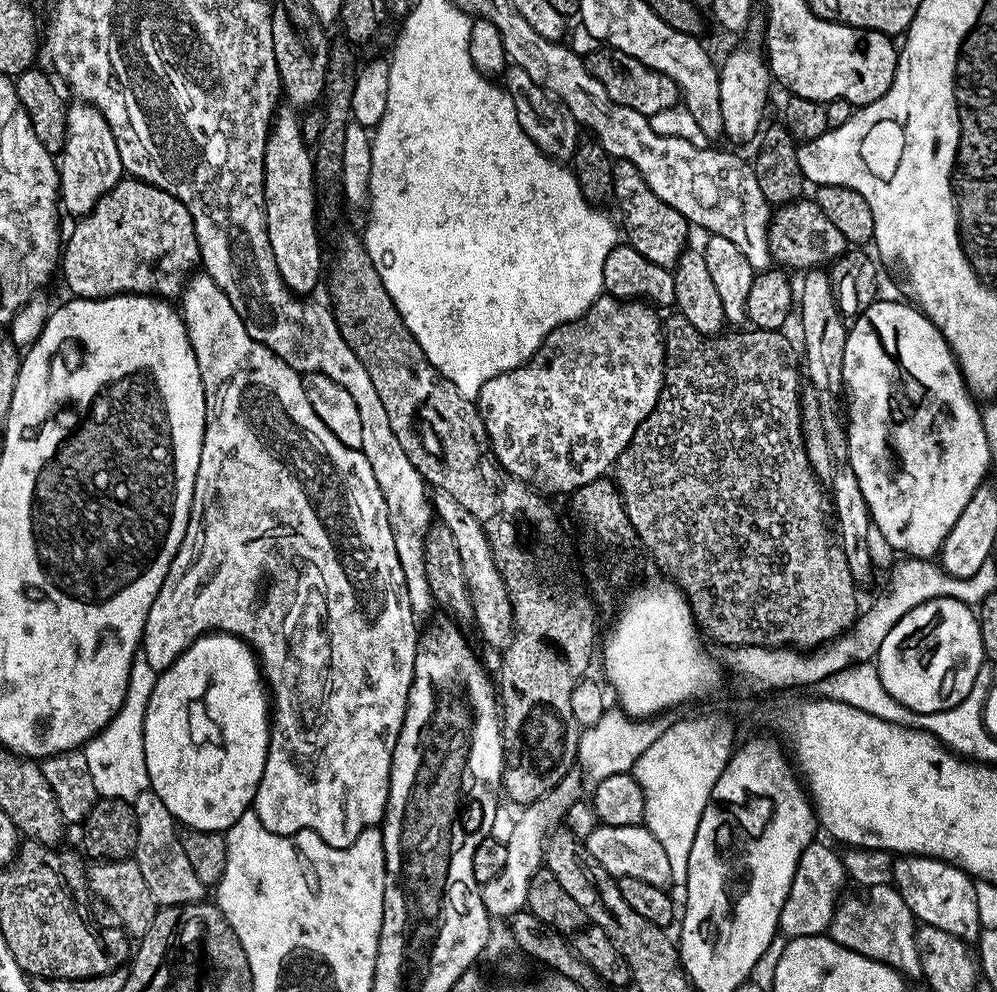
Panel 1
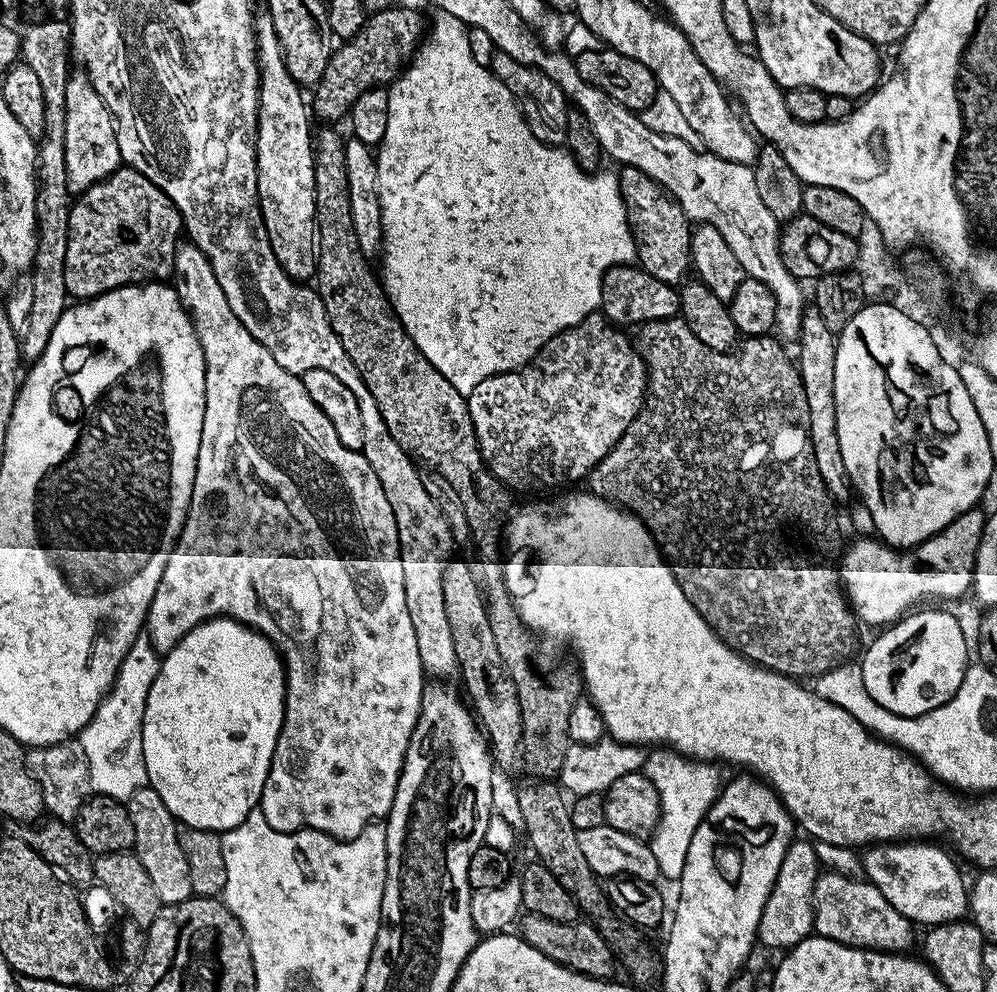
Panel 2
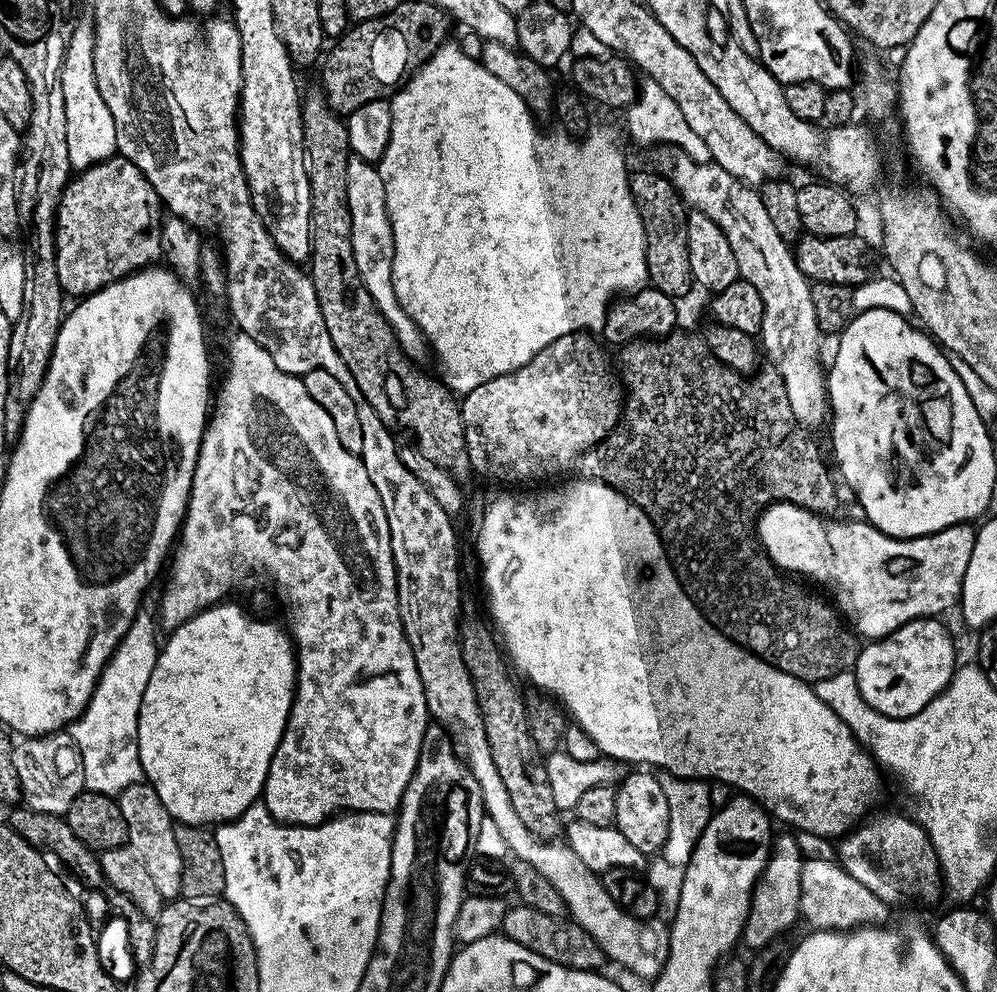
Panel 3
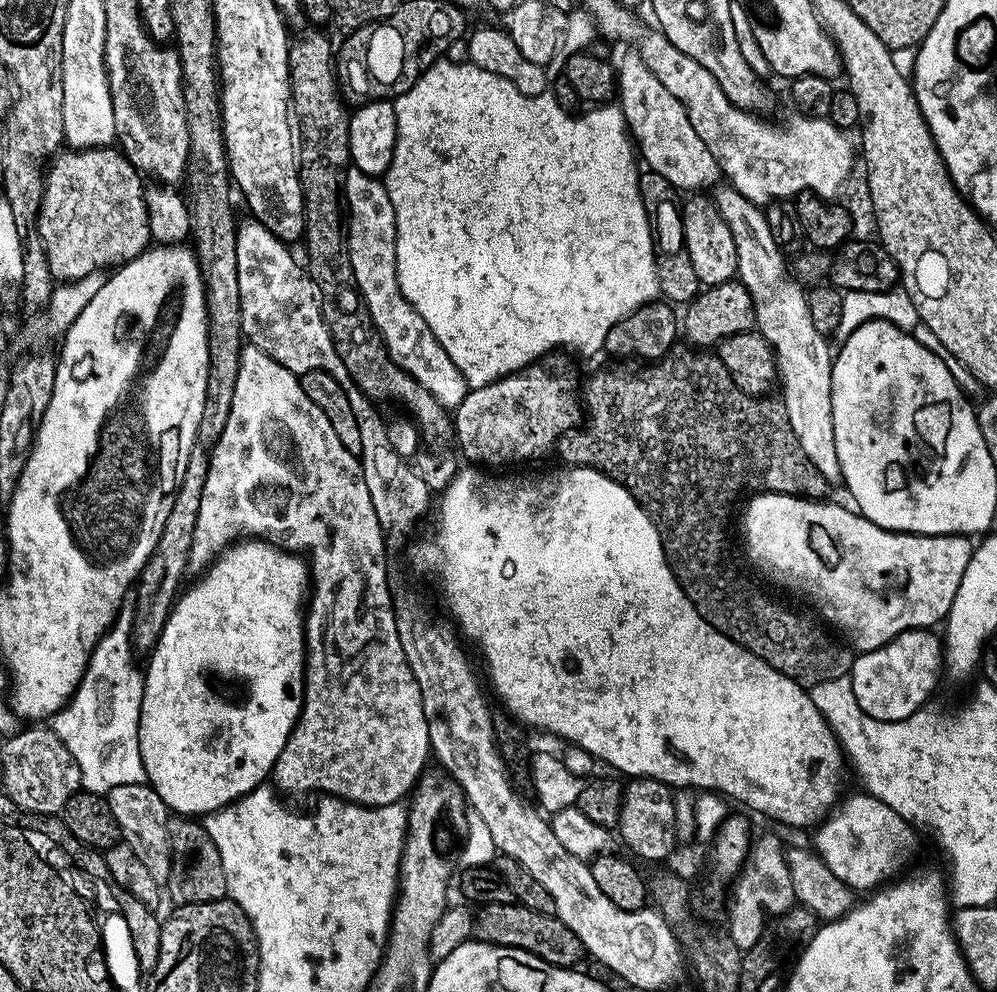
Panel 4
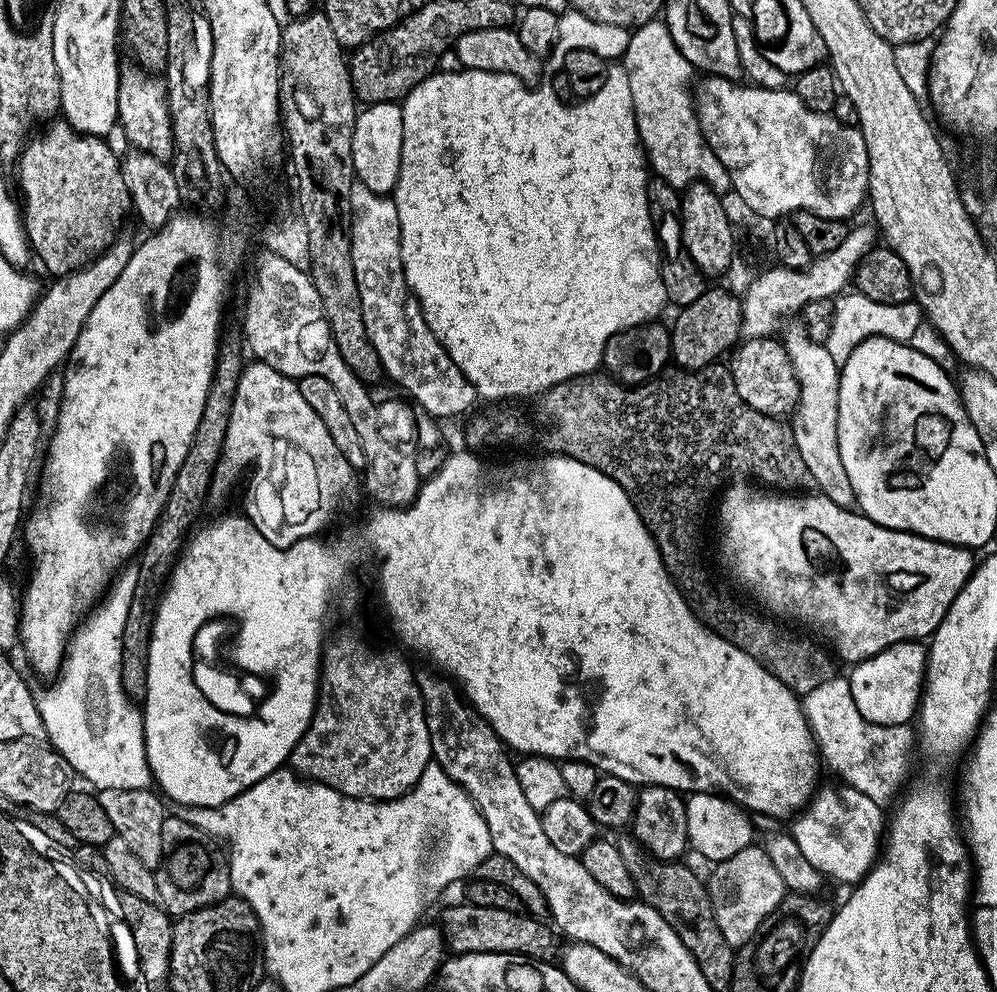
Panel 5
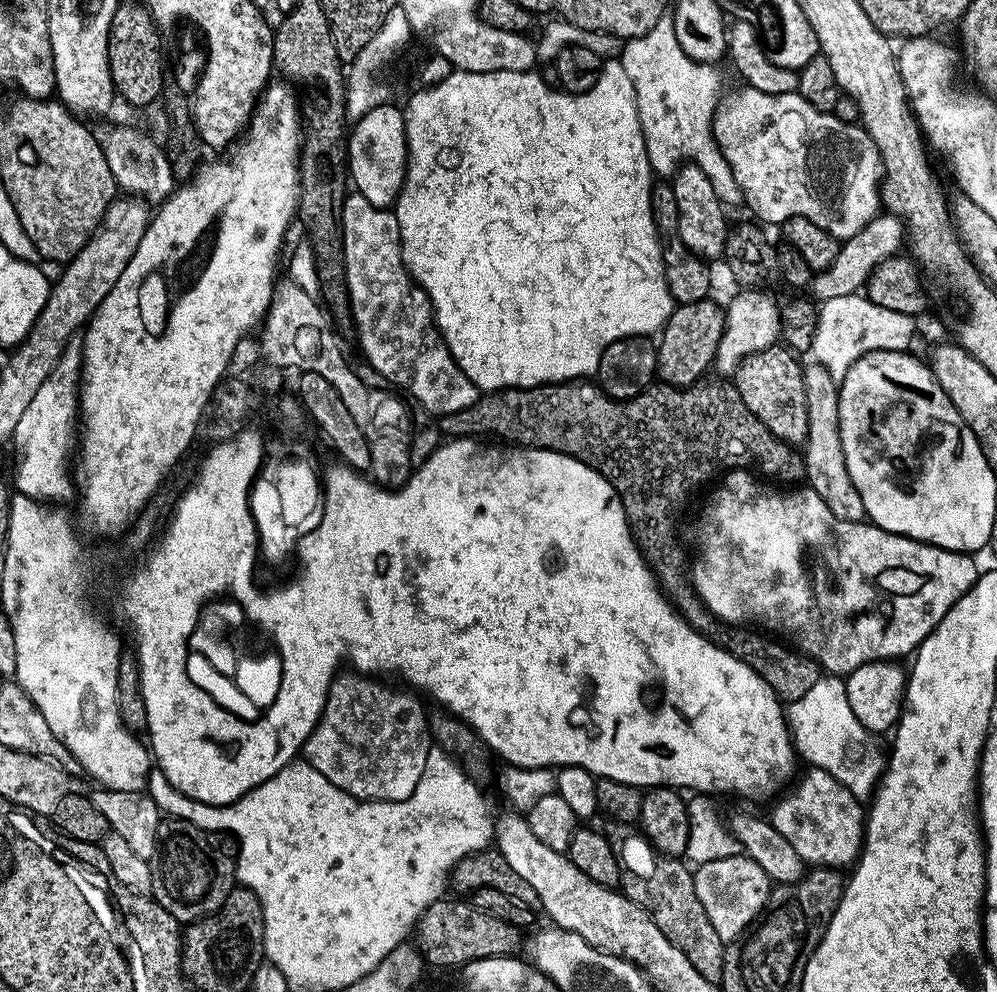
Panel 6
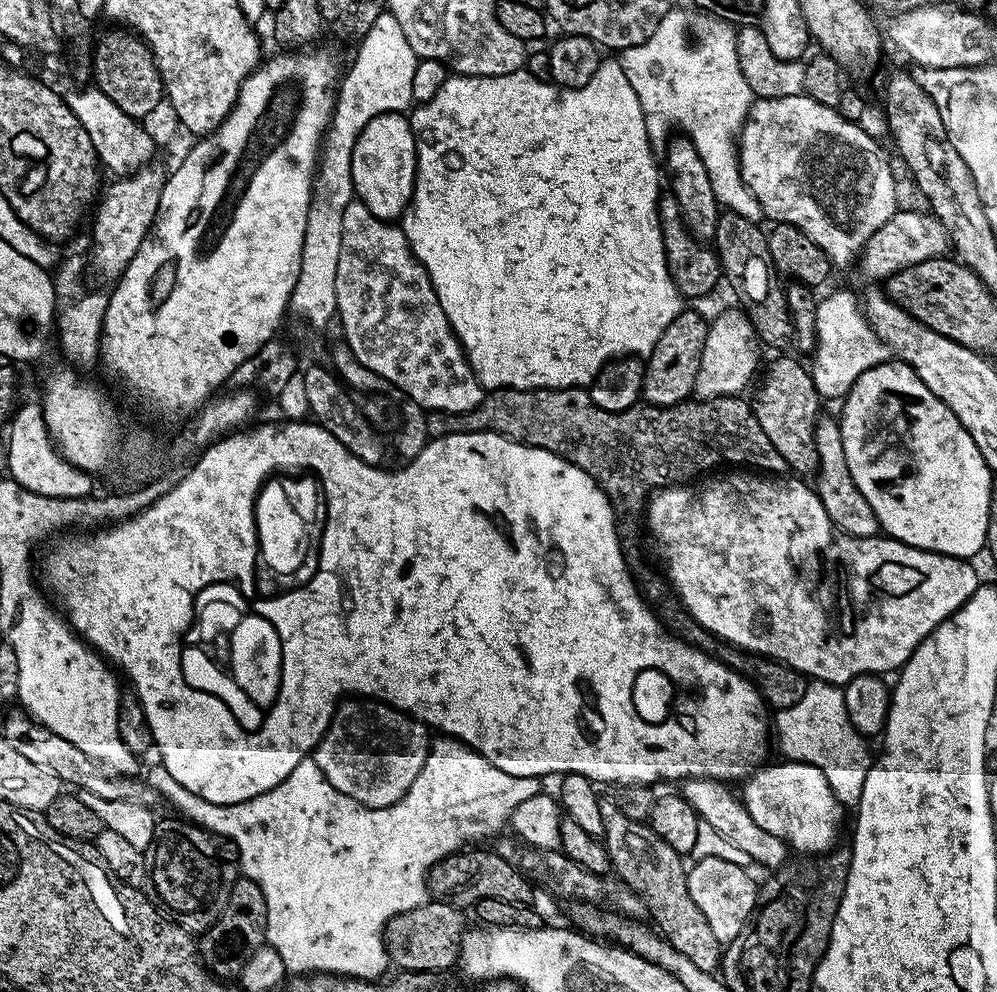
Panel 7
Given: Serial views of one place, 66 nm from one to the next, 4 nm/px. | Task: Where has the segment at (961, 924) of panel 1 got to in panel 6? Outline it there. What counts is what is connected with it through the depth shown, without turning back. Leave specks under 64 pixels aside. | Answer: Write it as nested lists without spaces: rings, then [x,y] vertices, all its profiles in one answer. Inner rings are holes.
[[[809,767],[804,776],[799,777],[800,782],[794,790],[788,793],[782,800],[777,799],[768,819],[772,825],[790,846],[794,847],[798,856],[804,860],[805,865],[815,867],[830,867],[837,870],[851,867],[863,849],[864,825],[866,823],[866,812],[863,803],[852,795],[850,790],[844,786],[829,771],[821,768]]]

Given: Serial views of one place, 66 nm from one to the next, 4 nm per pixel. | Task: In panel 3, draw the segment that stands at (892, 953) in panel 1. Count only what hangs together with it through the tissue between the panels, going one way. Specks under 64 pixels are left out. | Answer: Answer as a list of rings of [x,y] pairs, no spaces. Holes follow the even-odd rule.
[[[805,859],[800,865],[800,915],[812,930],[822,932],[850,932],[858,928],[880,926],[890,912],[889,905],[874,896],[850,876],[835,859],[812,861]]]

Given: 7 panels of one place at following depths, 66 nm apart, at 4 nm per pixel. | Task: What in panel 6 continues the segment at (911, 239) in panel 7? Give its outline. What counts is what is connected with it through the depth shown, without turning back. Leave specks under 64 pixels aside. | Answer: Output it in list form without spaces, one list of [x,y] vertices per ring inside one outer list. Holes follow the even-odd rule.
[[[878,214],[858,234],[843,241],[830,266],[823,272],[817,272],[812,277],[810,292],[817,301],[823,302],[830,298],[839,298],[842,295],[859,293],[868,283],[868,275],[886,258],[897,255],[905,247],[906,229],[904,221],[891,214]]]

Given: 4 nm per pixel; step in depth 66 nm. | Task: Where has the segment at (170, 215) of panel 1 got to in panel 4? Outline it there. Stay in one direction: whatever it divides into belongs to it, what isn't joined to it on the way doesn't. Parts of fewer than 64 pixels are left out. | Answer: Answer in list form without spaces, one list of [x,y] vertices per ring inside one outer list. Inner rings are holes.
[[[119,147],[64,150],[52,157],[46,168],[44,197],[36,219],[36,229],[50,266],[53,281],[67,282],[88,274],[115,269],[136,260],[153,243],[144,201],[145,181]]]

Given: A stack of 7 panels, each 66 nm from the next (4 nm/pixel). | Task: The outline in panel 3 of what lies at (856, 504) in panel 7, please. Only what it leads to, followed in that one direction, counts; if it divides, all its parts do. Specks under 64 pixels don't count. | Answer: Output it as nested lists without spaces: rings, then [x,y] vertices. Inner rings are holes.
[[[664,146],[657,152],[660,153],[656,156],[655,167],[663,172],[664,177],[676,187],[681,200],[689,209],[702,212],[706,214],[706,218],[714,218],[714,222],[718,222],[722,234],[726,234],[726,242],[730,242],[730,250],[734,250],[734,258],[738,258],[740,279],[750,282],[756,287],[758,294],[762,294],[764,317],[758,336],[762,341],[762,348],[767,359],[769,356],[772,359],[769,360],[771,365],[782,374],[782,380],[786,386],[786,396],[790,398],[790,410],[794,410],[797,425],[808,429],[818,427],[823,420],[825,423],[830,412],[830,405],[826,368],[825,365],[820,365],[822,333],[818,326],[818,318],[814,314],[812,284],[796,265],[796,258],[790,244],[782,239],[777,228],[771,222],[759,191],[753,185],[746,184],[743,180],[736,178],[734,174],[730,174],[730,170],[724,170],[722,166],[718,166],[714,162],[703,164],[690,158],[681,148]]]

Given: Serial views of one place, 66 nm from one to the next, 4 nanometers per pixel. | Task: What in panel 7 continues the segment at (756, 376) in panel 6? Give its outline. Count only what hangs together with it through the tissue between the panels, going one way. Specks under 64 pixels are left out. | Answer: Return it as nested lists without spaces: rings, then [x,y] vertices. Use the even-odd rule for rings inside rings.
[[[784,356],[776,360],[759,377],[760,389],[754,399],[754,411],[766,438],[774,442],[778,454],[782,454],[785,465],[793,468],[795,475],[808,478],[818,468],[818,446],[816,445],[816,423],[822,418],[820,405],[822,399],[815,382],[812,380],[811,371],[803,368],[796,360]]]

